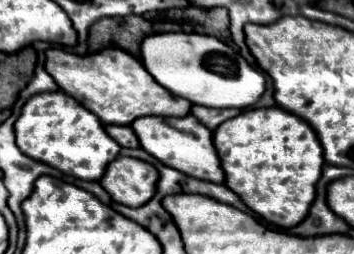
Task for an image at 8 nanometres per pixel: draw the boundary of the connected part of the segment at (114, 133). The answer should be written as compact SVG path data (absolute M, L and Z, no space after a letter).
M109 124L109 126L105 126L105 132L109 132L109 136L113 140L117 140L119 146L139 148L139 140L137 140L135 132L131 130L131 126L115 126L115 124Z

